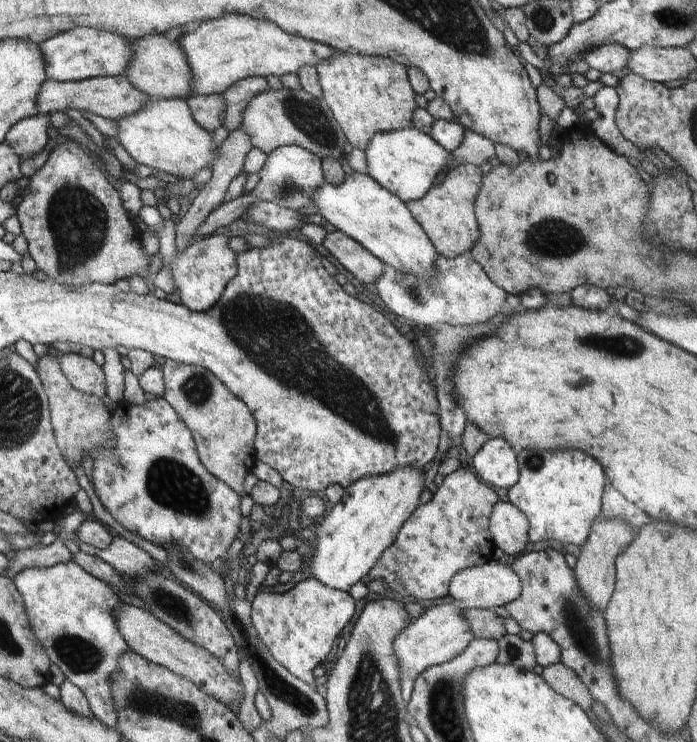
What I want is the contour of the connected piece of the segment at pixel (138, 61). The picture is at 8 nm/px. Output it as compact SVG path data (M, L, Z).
M164 33L131 40L133 60L125 70L125 77L150 99L184 99L193 94L193 74L185 52L177 41L170 41Z

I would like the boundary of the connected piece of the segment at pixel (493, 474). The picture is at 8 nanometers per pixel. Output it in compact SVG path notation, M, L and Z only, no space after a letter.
M489 438L472 458L474 473L486 484L510 488L519 479L517 450L501 438Z

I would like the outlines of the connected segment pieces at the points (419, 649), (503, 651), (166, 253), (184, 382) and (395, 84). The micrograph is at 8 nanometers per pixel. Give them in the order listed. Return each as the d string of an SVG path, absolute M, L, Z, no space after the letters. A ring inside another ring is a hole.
M452 602L425 609L424 614L410 623L394 641L394 650L401 666L401 696L409 702L414 679L431 666L456 658L475 638L463 609Z
M506 634L497 640L499 653L497 662L512 665L523 671L532 671L538 666L534 645L518 635Z
M142 205L138 215L140 220L154 229L159 238L159 252L162 257L162 264L168 265L173 272L173 279L176 288L180 293L180 300L184 306L196 312L206 312L220 300L226 285L238 272L236 253L228 247L230 238L224 235L198 238L183 252L179 253L175 245L175 223L166 220L158 212L157 207Z
M166 359L161 371L165 384L163 399L172 406L190 430L197 455L205 469L243 498L244 478L257 460L254 452L256 421L243 400L232 394L207 368Z
M337 52L315 68L323 99L347 138L349 147L365 150L375 134L414 127L412 113L418 108L407 68L391 58Z

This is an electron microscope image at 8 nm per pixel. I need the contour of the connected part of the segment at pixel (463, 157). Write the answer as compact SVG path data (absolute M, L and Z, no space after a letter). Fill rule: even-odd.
M465 129L462 144L451 153L458 165L471 164L479 167L495 156L494 143L477 132Z

